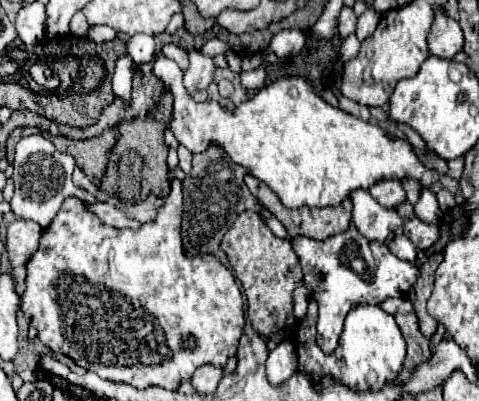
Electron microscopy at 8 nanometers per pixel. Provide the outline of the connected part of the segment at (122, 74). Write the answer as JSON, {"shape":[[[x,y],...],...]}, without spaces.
{"shape":[[[120,56],[116,62],[114,76],[112,76],[112,92],[118,100],[122,100],[124,106],[130,106],[130,94],[132,94],[132,76],[134,76],[136,64],[130,56]]]}

